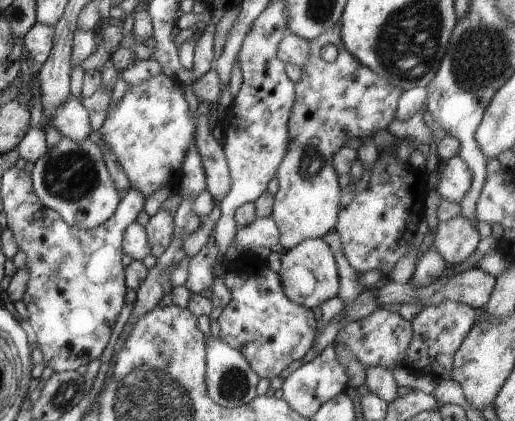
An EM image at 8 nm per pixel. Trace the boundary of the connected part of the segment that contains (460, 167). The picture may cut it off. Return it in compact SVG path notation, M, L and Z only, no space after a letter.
M457 155L451 160L442 162L438 172L440 173L439 182L434 187L439 194L450 202L461 204L461 200L465 198L473 182L469 166Z

